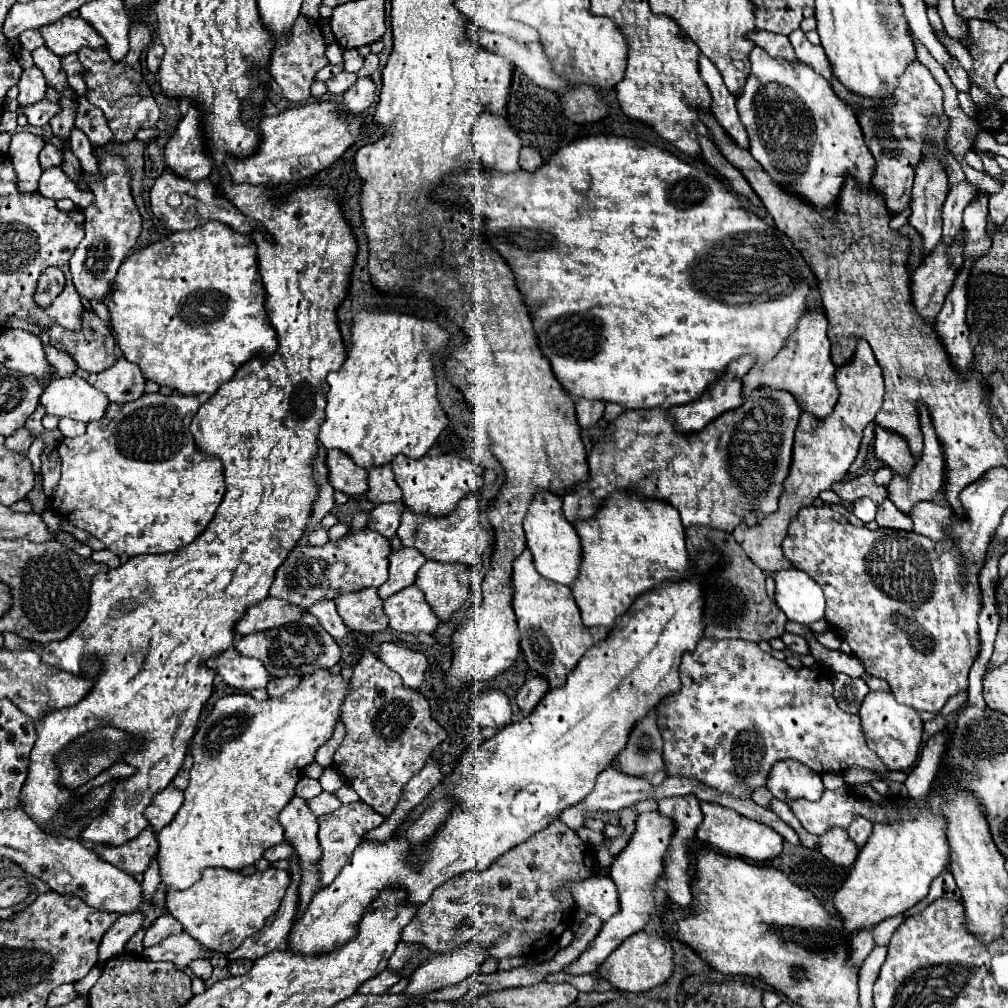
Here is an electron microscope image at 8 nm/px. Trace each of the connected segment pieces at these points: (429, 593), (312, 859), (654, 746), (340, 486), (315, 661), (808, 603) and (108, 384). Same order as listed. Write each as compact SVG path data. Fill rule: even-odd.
M427 560L417 572L415 584L425 594L439 622L451 620L467 604L471 594L469 574L471 568L463 568L463 564L439 564L433 560Z
M291 798L291 802L283 808L279 822L285 830L285 840L291 842L291 846L295 848L297 856L299 856L299 866L301 866L301 884L299 884L299 912L297 916L301 916L301 912L305 912L305 904L309 904L309 900L323 888L321 880L319 880L319 872L317 872L317 862L321 860L321 848L319 848L319 840L317 840L317 816L307 808L307 802L303 798Z
M649 712L631 732L625 750L617 756L621 770L629 776L655 774L663 770L663 740L655 724L655 712Z
M327 450L325 464L329 470L329 484L333 490L347 494L349 498L367 492L367 472L351 462L351 458L339 450Z
M305 614L303 620L299 620L297 624L291 624L291 626L273 628L273 630L243 636L235 648L243 656L259 658L265 664L265 670L275 678L291 676L291 674L305 676L305 674L311 674L319 668L333 668L341 660L341 650L339 650L335 638L329 636L319 626L319 620L313 618L311 614Z
M781 570L773 574L777 606L789 620L799 624L811 624L825 614L825 596L821 586L815 584L803 570Z
M119 358L115 366L97 374L97 382L93 386L105 392L115 404L133 402L145 394L145 378L141 376L141 370L125 358Z

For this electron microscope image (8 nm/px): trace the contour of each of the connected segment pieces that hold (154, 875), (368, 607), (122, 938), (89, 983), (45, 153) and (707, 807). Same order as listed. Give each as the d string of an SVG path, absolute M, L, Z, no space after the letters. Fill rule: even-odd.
M156 857L153 858L149 868L143 875L143 894L145 894L145 900L151 900L151 896L153 896L155 888L157 888L157 886L159 886L159 882L161 882L161 874Z
M375 588L343 594L335 604L343 622L355 632L373 634L383 632L389 626L389 618L383 612L383 600L379 598Z
M131 914L131 916L119 916L109 932L105 932L101 944L99 944L99 960L111 960L113 956L121 956L125 950L127 940L141 928L143 916L141 914Z
M95 966L95 968L91 968L91 972L85 976L85 978L81 978L79 982L75 982L75 986L77 986L77 996L87 996L87 992L93 988L93 984L99 980L99 968Z
M45 144L43 146L43 150L41 150L41 154L39 154L39 162L41 162L41 166L61 166L61 160L63 160L63 152L57 148L57 146L53 146L53 144Z
M701 802L701 810L703 810L703 824L697 830L697 838L701 842L717 848L719 852L729 854L729 856L743 856L743 858L751 858L751 860L769 860L769 858L775 858L781 854L783 838L773 828L769 828L757 820L749 820L719 804Z

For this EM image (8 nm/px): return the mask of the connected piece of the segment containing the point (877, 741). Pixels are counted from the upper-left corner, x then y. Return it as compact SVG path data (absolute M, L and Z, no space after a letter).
M869 692L859 708L859 718L869 748L889 770L907 770L915 764L923 740L923 722L913 708L899 704L891 692Z

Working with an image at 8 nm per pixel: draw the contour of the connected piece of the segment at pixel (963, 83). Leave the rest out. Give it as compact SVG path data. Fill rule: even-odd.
M953 58L949 64L945 64L945 72L949 74L951 82L955 84L957 90L963 90L963 92L969 92L969 80L967 80L967 72L963 70L963 66Z

